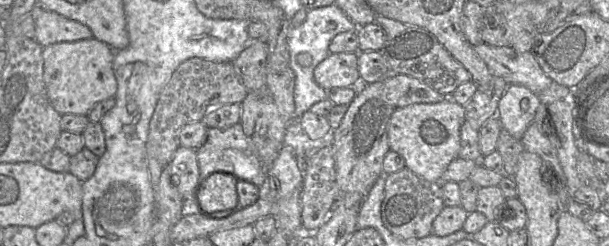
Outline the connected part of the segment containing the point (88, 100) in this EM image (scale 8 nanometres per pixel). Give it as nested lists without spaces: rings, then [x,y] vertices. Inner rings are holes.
[[[94,37],[44,47],[43,79],[53,108],[60,115],[87,116],[96,104],[114,98],[118,90],[113,71],[114,55],[115,51],[110,46]]]

